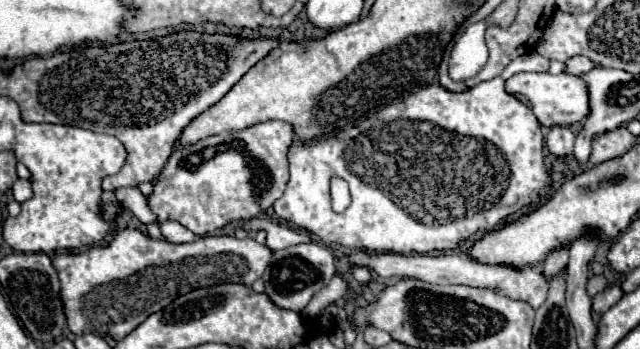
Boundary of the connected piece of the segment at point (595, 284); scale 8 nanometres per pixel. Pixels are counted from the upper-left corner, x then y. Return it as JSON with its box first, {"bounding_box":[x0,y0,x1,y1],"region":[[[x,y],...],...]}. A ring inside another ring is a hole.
{"bounding_box":[586,276,608,298],"region":[[[592,276],[592,278],[588,278],[588,282],[586,282],[586,292],[588,292],[590,298],[594,298],[594,296],[596,296],[598,292],[602,292],[606,286],[608,286],[606,278],[602,278],[602,276]]]}

